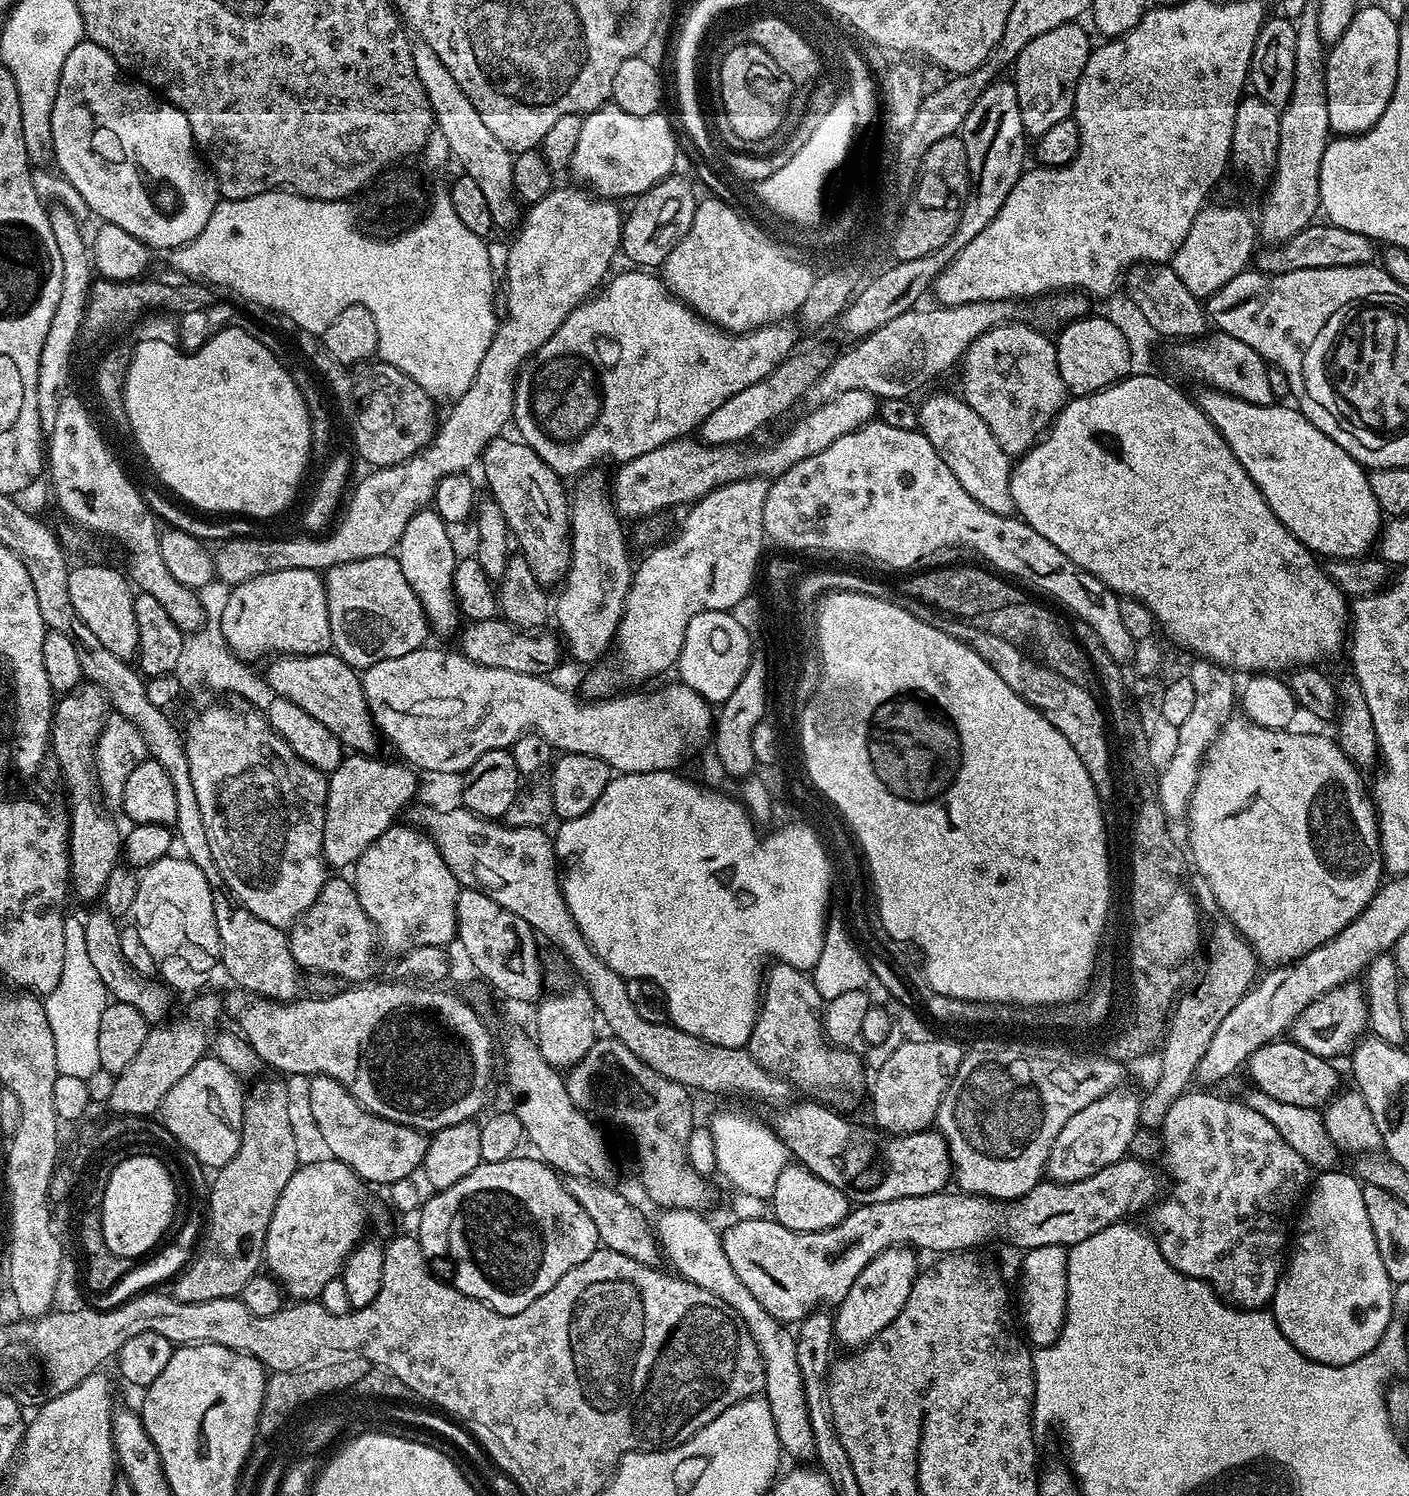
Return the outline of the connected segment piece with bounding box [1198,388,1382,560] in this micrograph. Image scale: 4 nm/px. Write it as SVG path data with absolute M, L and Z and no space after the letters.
M1204 388L1201 393L1198 396L1200 408L1222 434L1226 446L1234 450L1234 458L1242 462L1242 470L1250 474L1254 486L1258 486L1262 498L1266 498L1270 510L1274 510L1282 526L1286 526L1294 538L1301 540L1320 558L1355 560L1367 557L1371 548L1373 551L1382 527L1382 513L1374 498L1374 490L1370 490L1369 473L1363 464L1342 450L1338 442L1326 438L1326 434L1322 434L1322 430L1311 424L1295 406L1283 408L1284 404L1280 402L1246 402L1242 398L1220 392L1217 388Z

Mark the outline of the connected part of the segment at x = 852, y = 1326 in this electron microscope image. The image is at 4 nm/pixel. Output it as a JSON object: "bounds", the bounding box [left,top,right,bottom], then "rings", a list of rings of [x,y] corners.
{"bounds":[832,1246,918,1349],"rings":[[[907,1246],[882,1250],[882,1254],[878,1254],[878,1258],[874,1258],[874,1262],[870,1262],[870,1266],[866,1266],[858,1278],[854,1278],[854,1286],[846,1290],[846,1298],[835,1305],[832,1321],[835,1339],[848,1347],[845,1349],[863,1348],[886,1326],[890,1326],[894,1318],[898,1318],[906,1306],[906,1298],[910,1298],[910,1290],[918,1275],[916,1256],[917,1253]]]}

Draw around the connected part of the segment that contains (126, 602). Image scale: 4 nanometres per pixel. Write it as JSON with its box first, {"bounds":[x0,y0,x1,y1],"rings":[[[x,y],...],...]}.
{"bounds":[68,564,140,661],"rings":[[[80,564],[68,574],[70,600],[78,618],[90,626],[90,631],[118,658],[131,661],[140,651],[138,622],[134,622],[134,588],[125,573],[104,564]]]}

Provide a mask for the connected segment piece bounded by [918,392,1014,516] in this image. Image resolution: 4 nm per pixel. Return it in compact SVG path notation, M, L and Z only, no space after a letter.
M942 392L937 396L928 396L919 401L919 431L938 450L938 458L950 466L954 478L958 478L962 490L978 502L978 506L986 506L994 514L1013 515L1010 478L1012 477L1013 461L1004 453L1002 446L994 439L994 434L986 427L986 422L970 410L970 406L959 395L950 396Z

